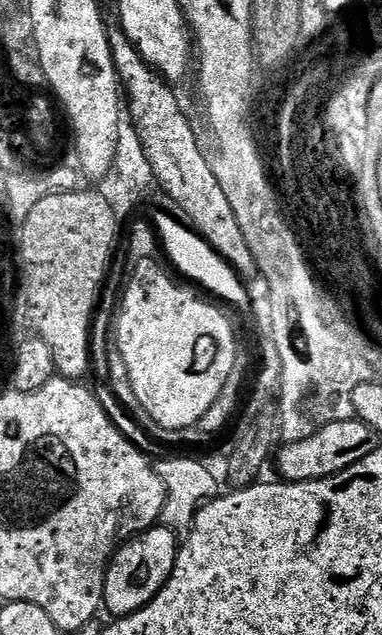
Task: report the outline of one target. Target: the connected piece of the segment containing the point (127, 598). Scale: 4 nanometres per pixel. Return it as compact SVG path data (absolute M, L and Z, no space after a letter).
M157 524L134 538L129 538L112 556L108 571L104 577L105 611L109 610L116 618L125 618L127 614L138 612L146 604L150 604L160 595L160 590L167 586L168 579L175 575L174 564L178 538L172 530L167 530L164 524Z

